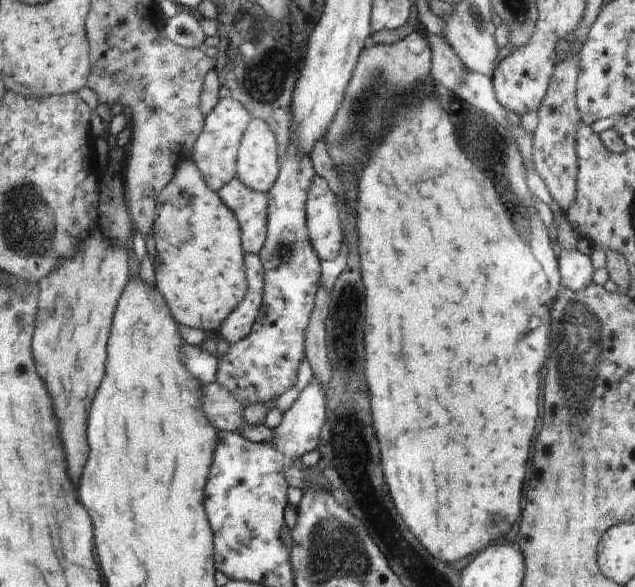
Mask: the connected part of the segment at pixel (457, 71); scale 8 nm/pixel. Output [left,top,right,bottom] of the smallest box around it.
[426,32,465,90]

